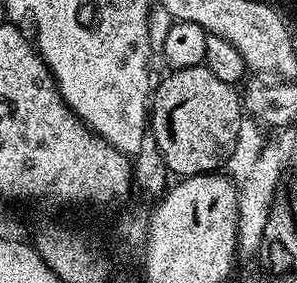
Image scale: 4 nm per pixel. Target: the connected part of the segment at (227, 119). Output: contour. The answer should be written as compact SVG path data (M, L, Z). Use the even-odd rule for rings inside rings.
M204 64L173 70L151 94L151 132L170 175L212 174L233 154L241 134L243 98Z

